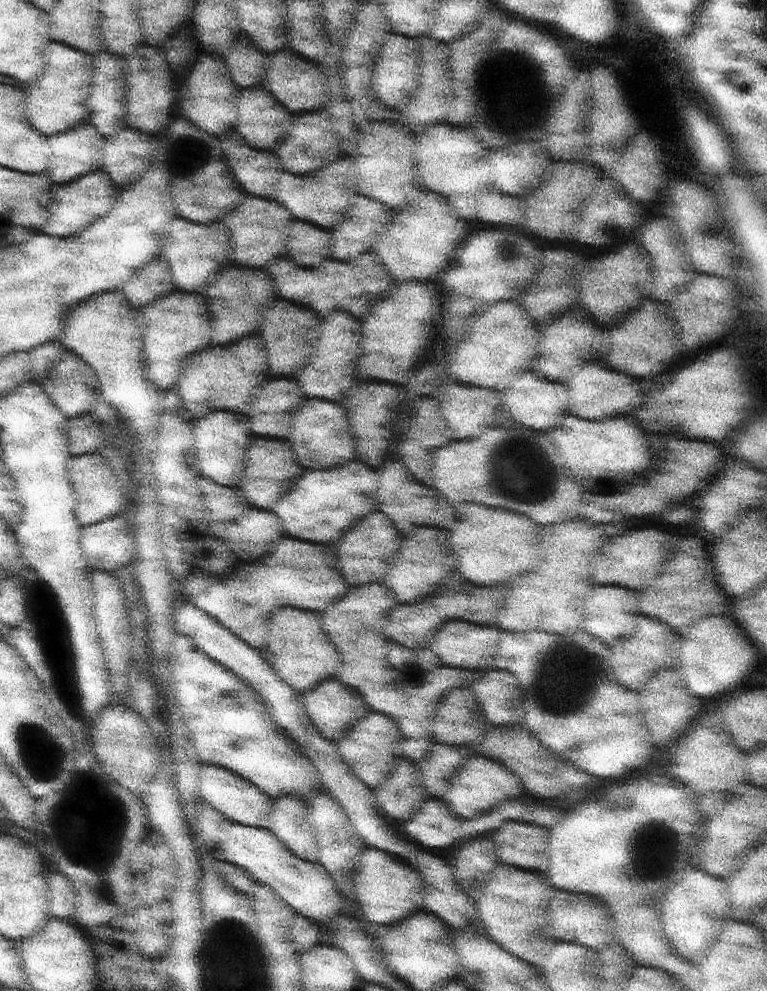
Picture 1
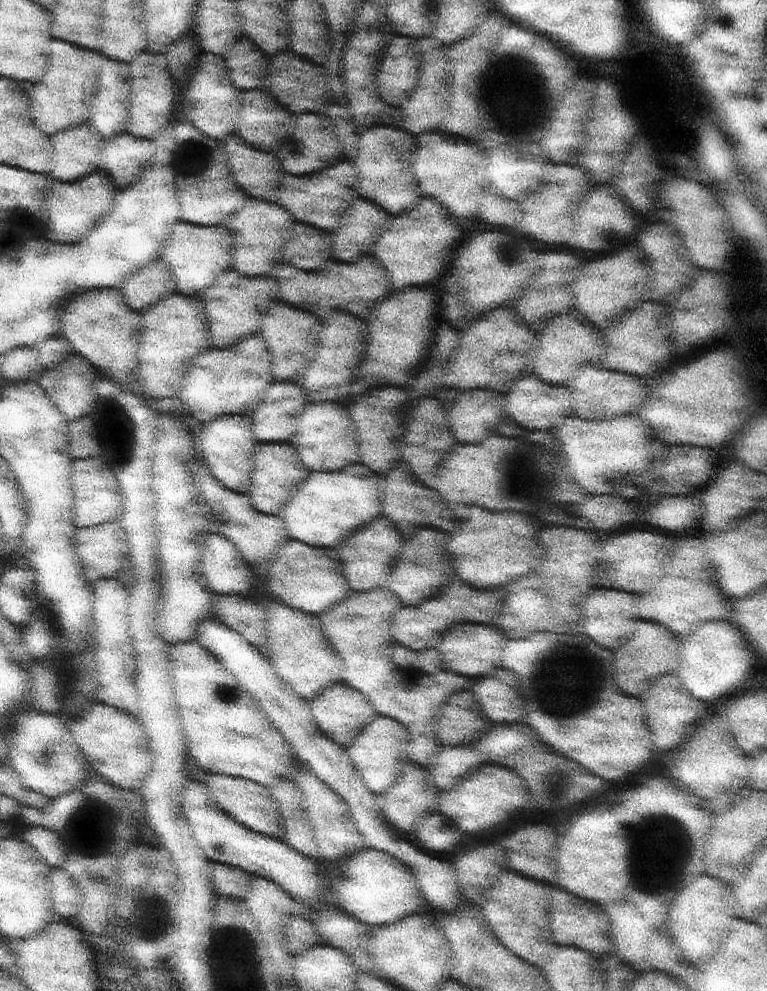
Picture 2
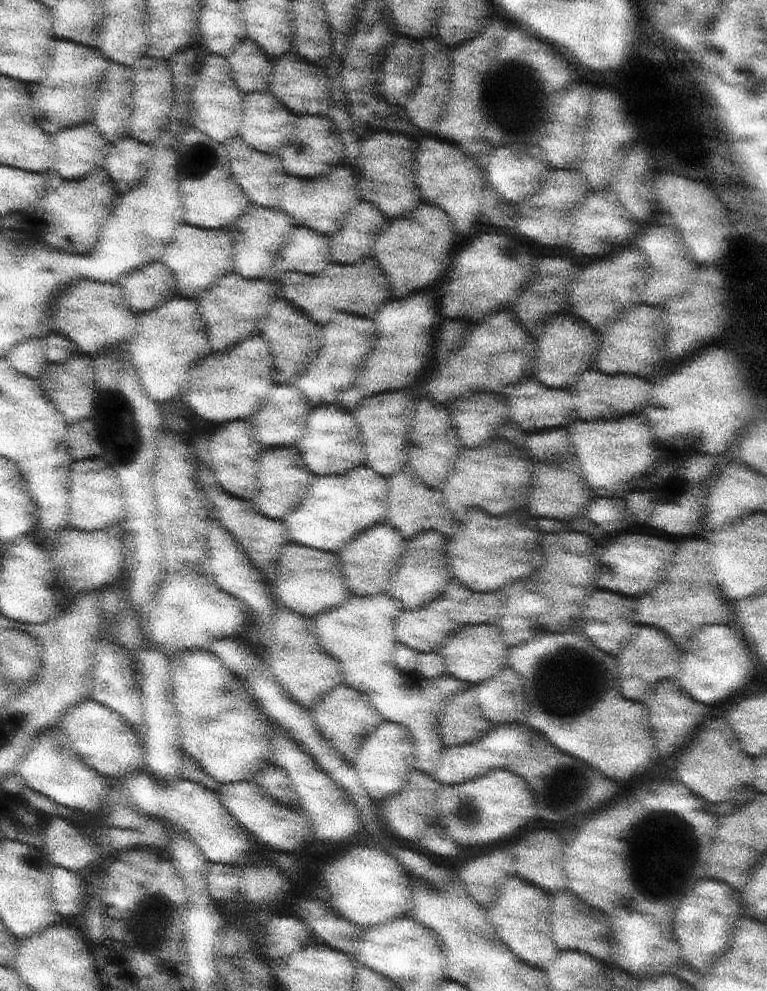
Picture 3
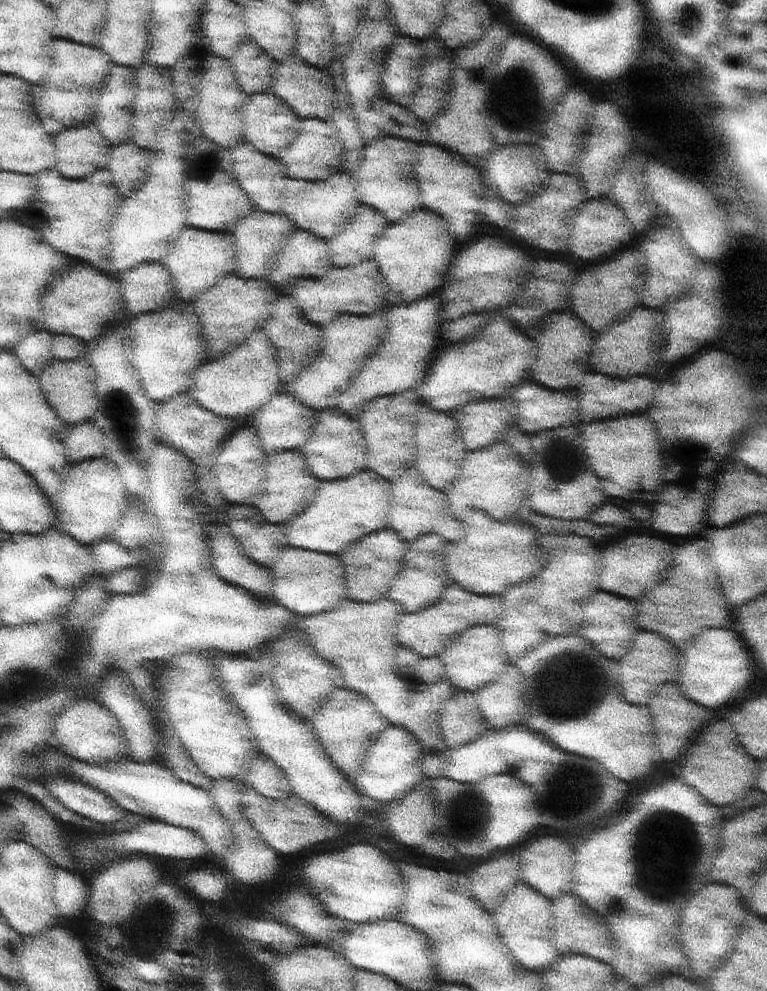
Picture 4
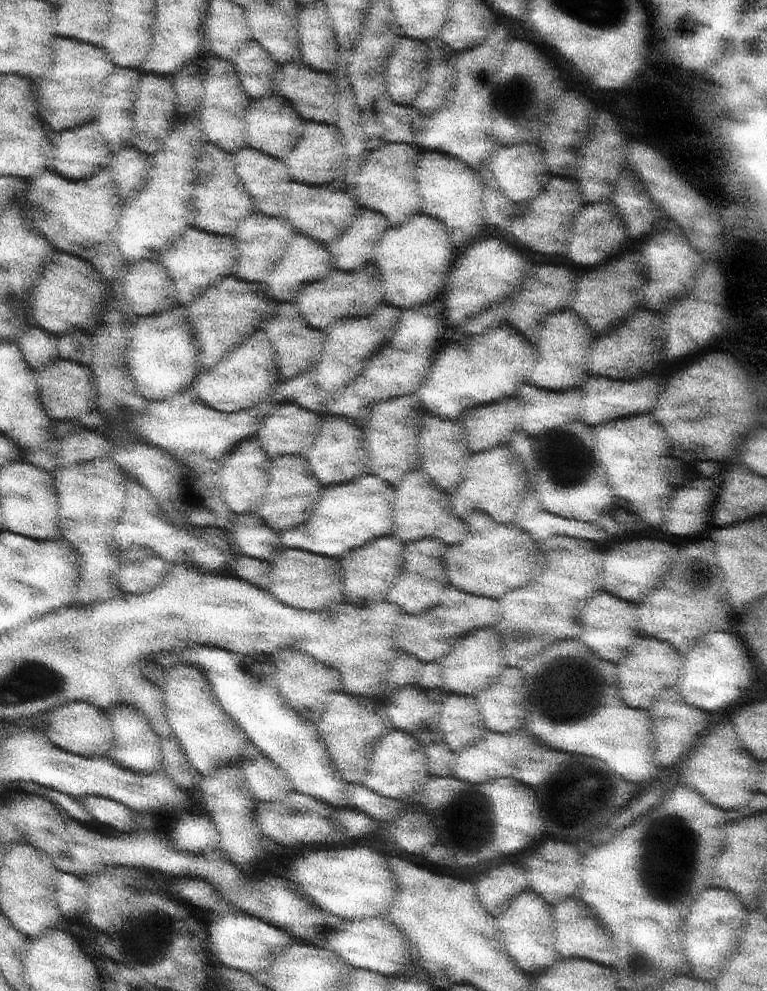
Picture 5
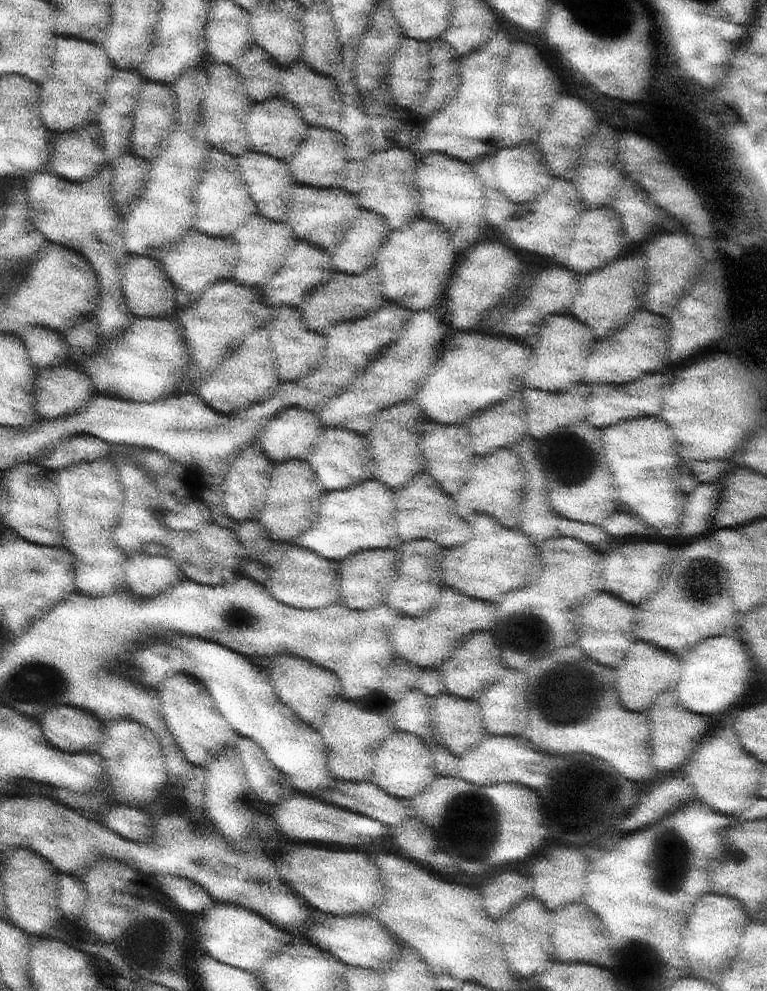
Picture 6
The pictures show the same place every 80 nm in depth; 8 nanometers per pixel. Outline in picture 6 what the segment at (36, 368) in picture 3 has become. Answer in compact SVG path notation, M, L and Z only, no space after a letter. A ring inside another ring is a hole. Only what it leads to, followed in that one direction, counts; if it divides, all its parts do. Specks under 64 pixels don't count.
M32 326L22 334L22 340L29 350L33 364L42 367L70 363L69 346L64 335L52 329Z

